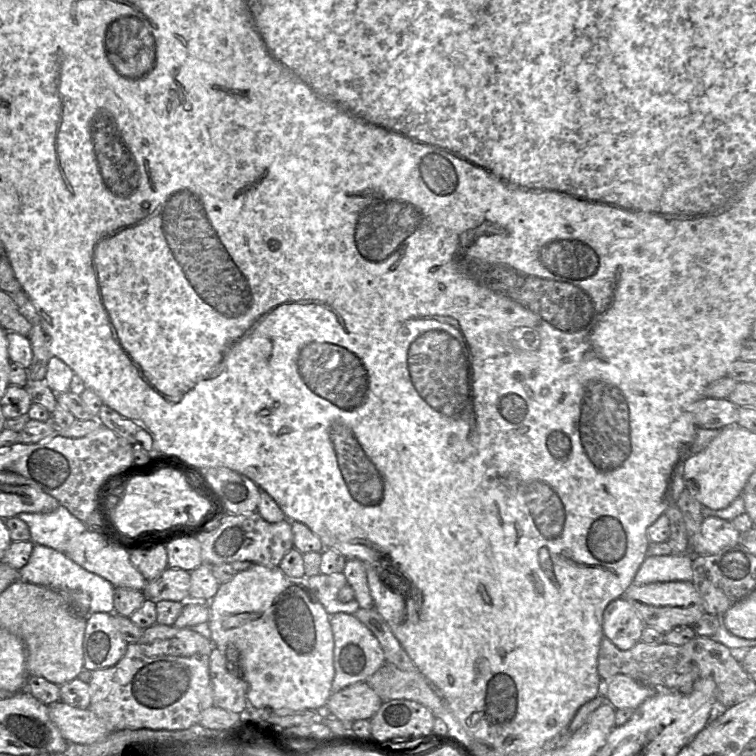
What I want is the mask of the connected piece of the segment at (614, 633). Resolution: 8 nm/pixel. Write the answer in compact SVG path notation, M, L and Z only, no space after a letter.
M623 597L610 602L603 612L603 634L620 650L641 641L644 627L634 607Z

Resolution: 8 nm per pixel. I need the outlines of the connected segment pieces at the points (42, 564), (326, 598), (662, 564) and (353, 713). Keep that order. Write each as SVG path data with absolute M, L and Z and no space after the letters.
M35 544L30 558L19 571L19 580L48 587L59 592L80 590L90 598L89 614L113 613L114 586L106 579L87 571L69 559L64 553L55 549Z
M343 572L333 574L319 573L306 578L311 590L328 614L333 615L339 612L355 614L360 608L355 599L348 603L343 603L337 598L339 590L348 583Z
M689 552L659 556L646 556L637 570L632 584L692 581L692 558Z
M358 682L330 695L326 707L340 721L370 720L383 704L382 699L367 684Z

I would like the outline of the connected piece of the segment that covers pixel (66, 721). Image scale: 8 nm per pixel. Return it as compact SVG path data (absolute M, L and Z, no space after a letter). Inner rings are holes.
M57 701L48 705L48 714L68 743L91 745L109 734L103 720L89 708L79 709Z

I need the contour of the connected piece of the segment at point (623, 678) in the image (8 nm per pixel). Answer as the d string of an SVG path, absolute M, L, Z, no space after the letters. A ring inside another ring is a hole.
M616 674L603 681L602 693L606 702L614 709L635 710L643 701L652 696L657 689L646 686L624 674Z

